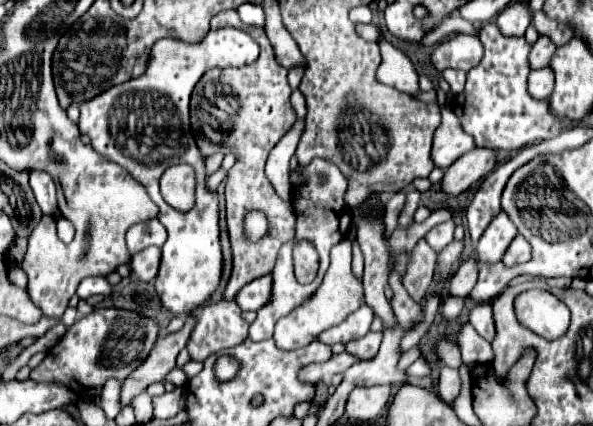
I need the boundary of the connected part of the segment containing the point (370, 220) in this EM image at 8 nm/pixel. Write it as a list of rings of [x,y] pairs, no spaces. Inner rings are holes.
[[[359,204],[359,206],[353,208],[353,224],[357,226],[357,240],[359,240],[363,256],[365,256],[365,274],[363,274],[363,280],[361,280],[363,282],[363,292],[365,292],[365,302],[371,310],[375,310],[375,316],[381,318],[383,330],[389,330],[397,322],[395,322],[395,314],[391,310],[391,304],[383,294],[383,290],[387,286],[387,278],[389,278],[383,216],[385,216],[385,204],[379,204],[379,206],[373,206],[373,208],[369,208],[367,204]]]

